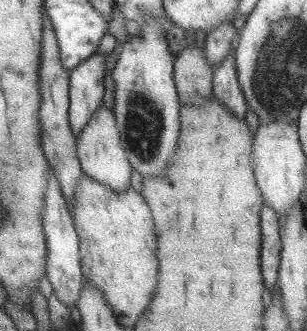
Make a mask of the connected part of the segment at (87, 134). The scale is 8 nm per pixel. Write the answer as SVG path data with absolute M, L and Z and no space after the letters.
M103 104L89 118L82 132L76 135L76 154L81 172L89 176L94 182L103 184L110 190L115 190L115 192L123 192L131 186L130 177L133 169L120 145L115 116L112 110L106 110Z

